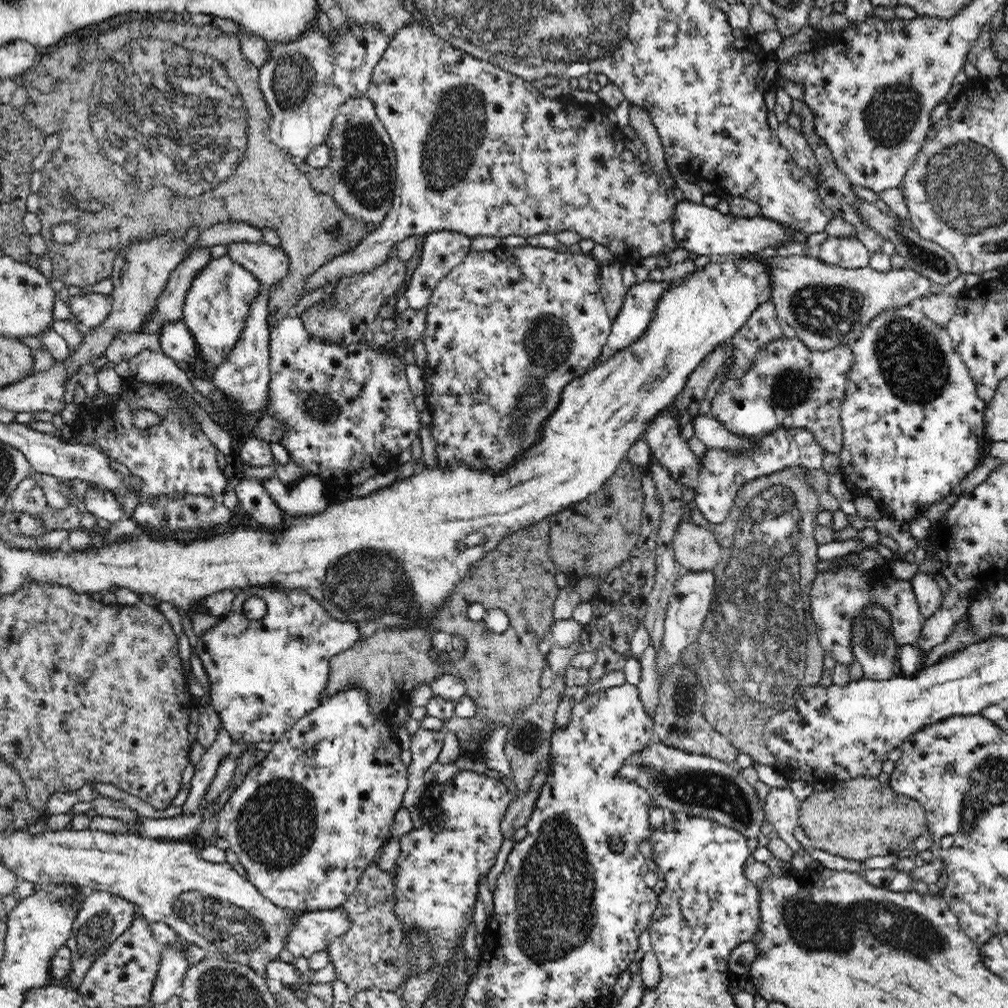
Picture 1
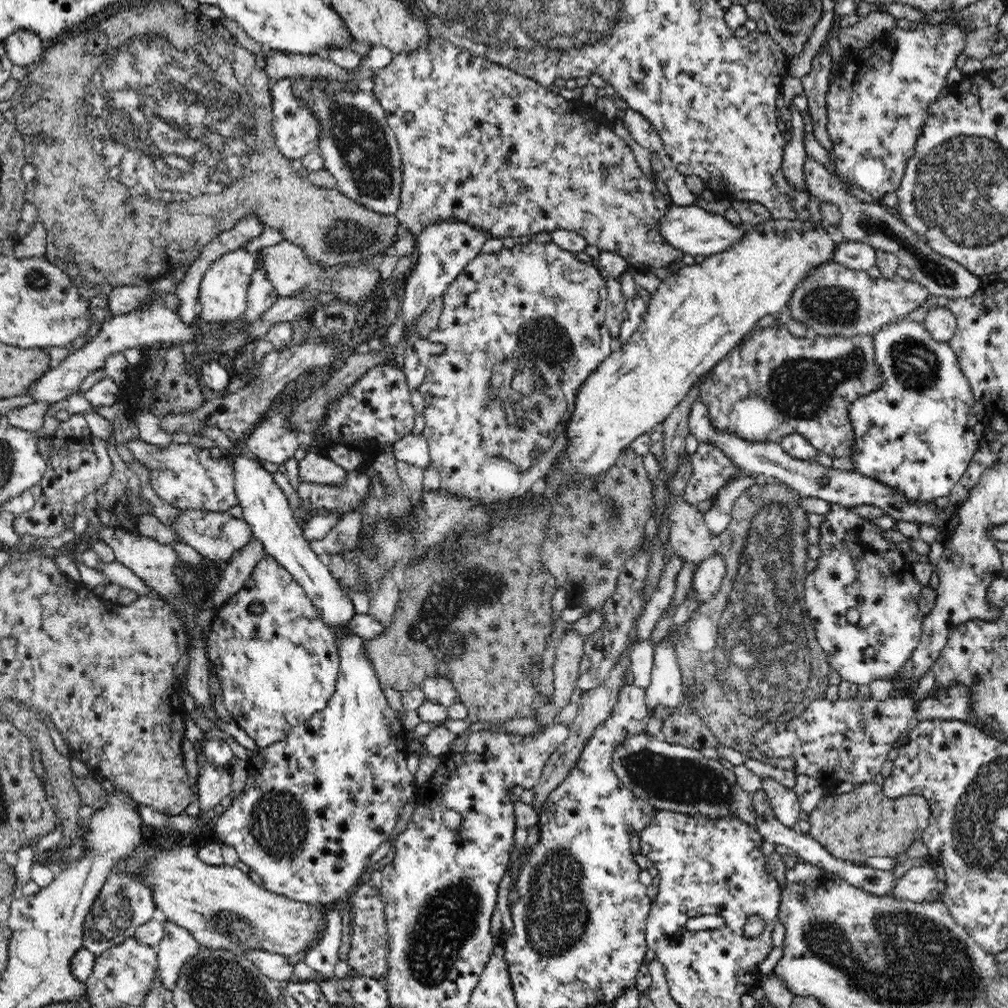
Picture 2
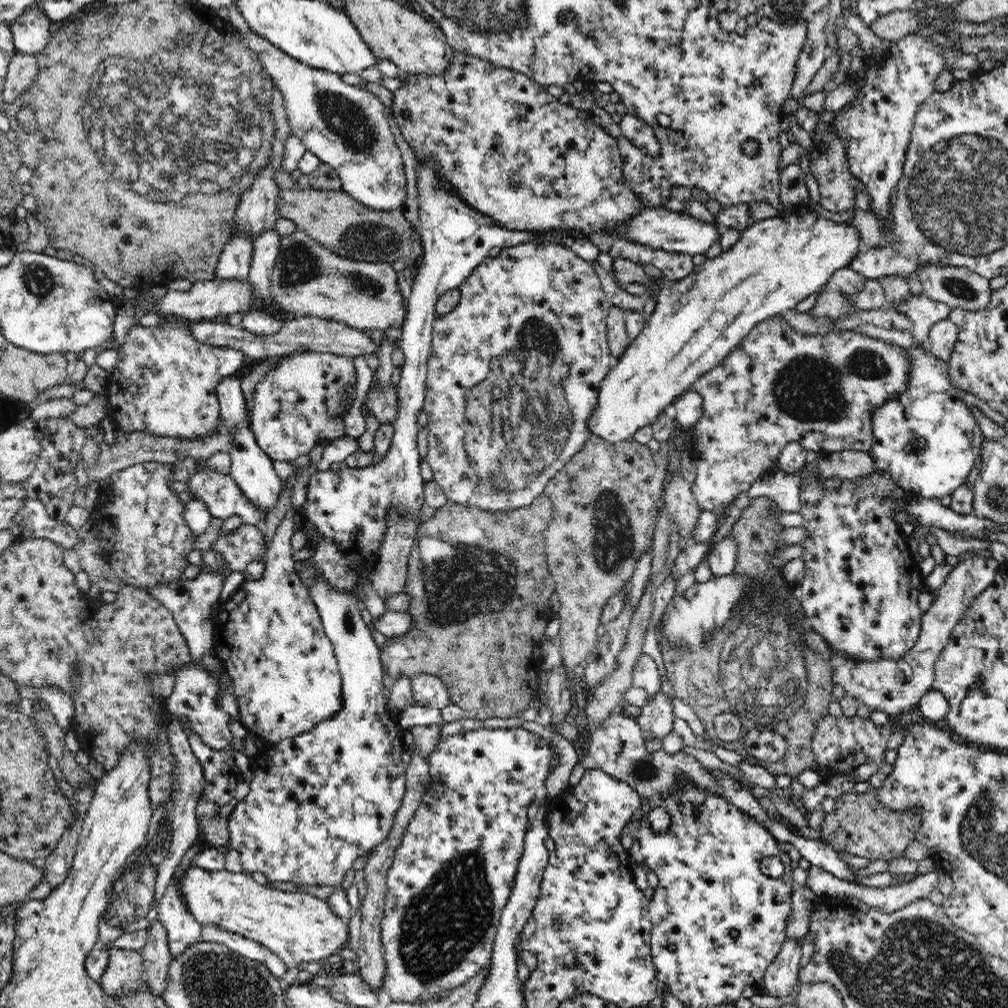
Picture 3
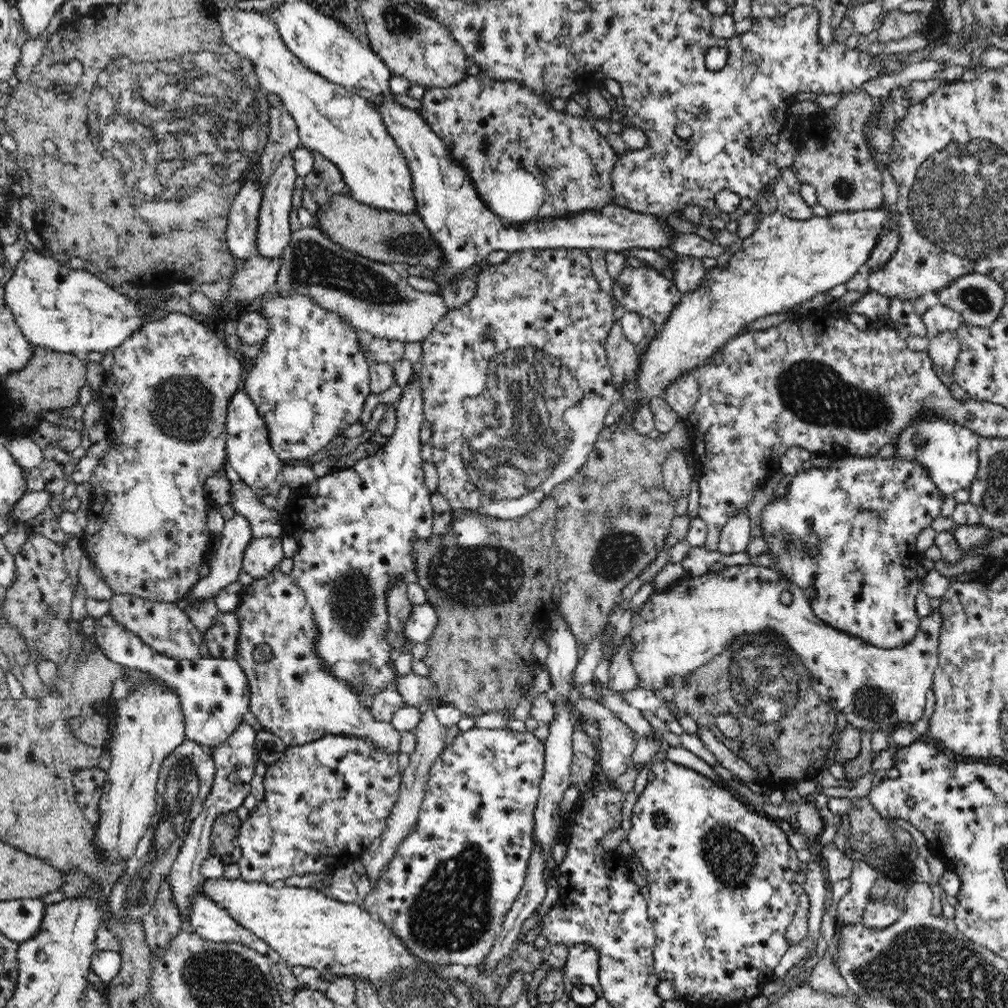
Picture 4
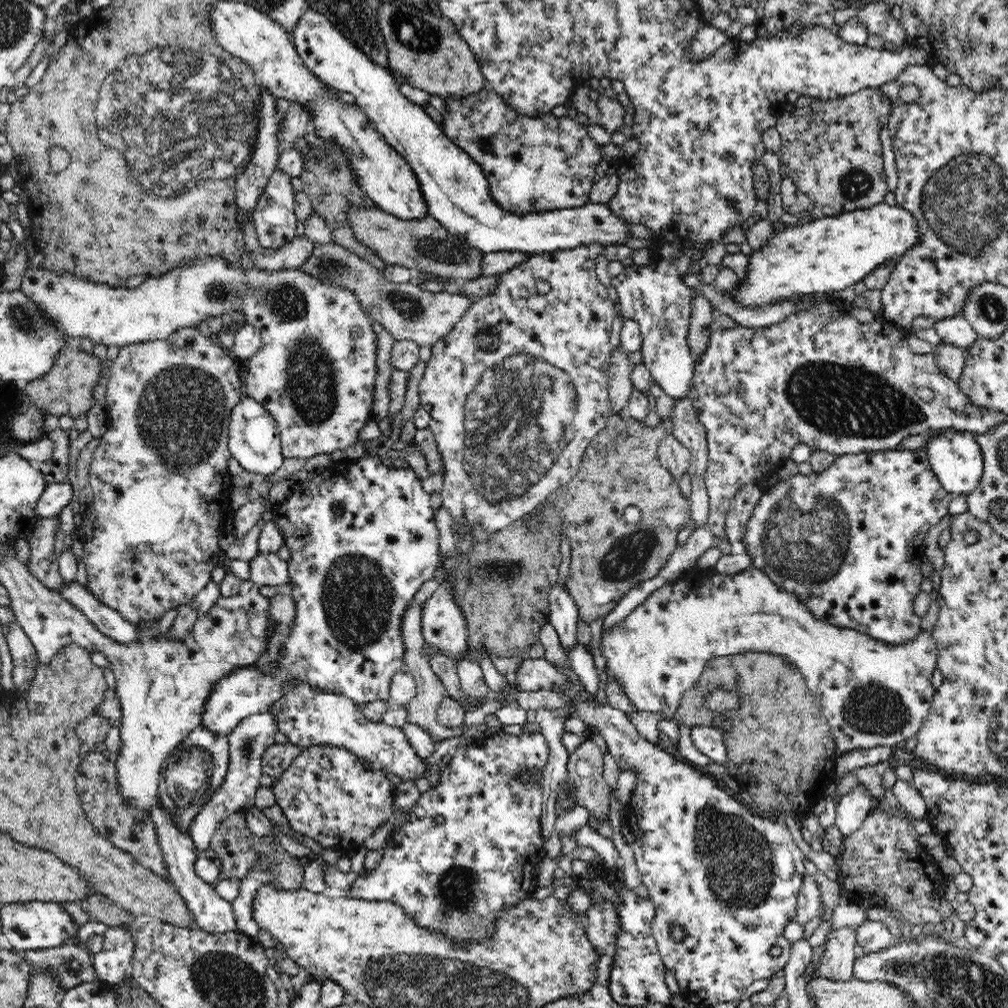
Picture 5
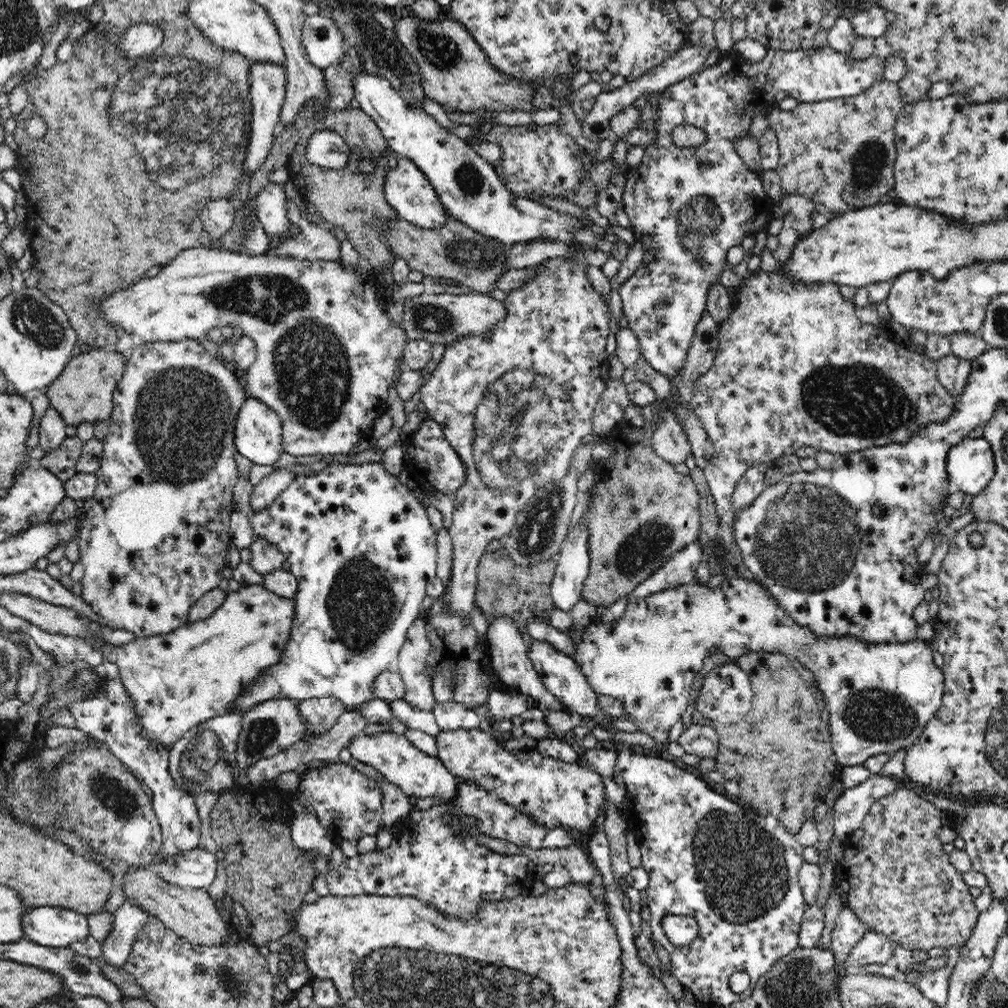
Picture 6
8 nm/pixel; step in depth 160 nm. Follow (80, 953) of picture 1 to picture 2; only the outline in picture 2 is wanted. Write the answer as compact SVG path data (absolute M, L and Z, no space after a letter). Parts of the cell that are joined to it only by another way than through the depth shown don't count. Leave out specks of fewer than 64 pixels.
M123 870L112 871L84 919L82 946L94 956L100 956L106 949L132 937L141 924L152 919L155 909L151 890L141 881L141 876L126 876Z

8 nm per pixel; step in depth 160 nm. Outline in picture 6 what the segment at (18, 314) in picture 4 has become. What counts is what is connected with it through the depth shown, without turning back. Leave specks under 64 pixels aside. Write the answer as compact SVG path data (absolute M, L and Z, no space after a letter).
M196 247L190 248L186 250L182 250L176 255L176 258L173 258L167 265L161 267L160 272L154 277L147 277L144 279L140 279L136 284L129 286L128 288L113 292L112 295L102 299L97 307L99 310L99 314L106 319L106 322L109 322L112 326L119 326L121 332L130 332L130 334L134 336L140 336L142 340L145 340L146 343L151 342L178 342L184 339L198 339L202 336L205 336L208 330L212 330L212 328L222 328L222 326L240 326L244 332L244 334L256 343L257 348L257 359L252 363L252 366L249 366L248 372L246 372L246 384L248 386L247 392L250 394L252 398L257 398L261 400L264 404L267 404L269 407L272 407L272 410L275 410L275 413L278 415L278 418L282 421L282 440L283 440L283 452L288 452L292 456L314 456L317 454L330 454L330 455L348 455L352 453L352 449L354 445L364 445L368 440L370 440L370 436L372 436L372 430L374 430L373 426L368 426L368 424L374 424L374 420L378 418L378 416L382 416L384 412L386 412L388 405L388 390L390 390L390 386L394 386L394 374L400 374L400 371L396 371L396 364L402 364L402 355L404 347L407 345L407 342L410 341L407 337L407 334L404 332L403 327L399 325L393 325L390 323L390 319L386 318L386 314L382 312L382 308L378 306L378 302L374 300L374 277L377 277L377 273L372 272L372 276L358 276L358 271L353 270L353 268L347 268L342 264L339 264L338 261L328 261L328 260L308 260L308 259L298 259L298 258L290 258L289 256L277 255L272 256L270 254L262 254L262 255L252 255L247 252L234 252L229 250L218 249L217 247Z

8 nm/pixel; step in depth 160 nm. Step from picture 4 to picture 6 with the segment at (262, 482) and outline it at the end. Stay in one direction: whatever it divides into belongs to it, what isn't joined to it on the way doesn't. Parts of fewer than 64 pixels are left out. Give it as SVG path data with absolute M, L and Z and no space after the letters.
M249 397L240 407L235 422L235 448L237 451L251 460L259 472L270 469L283 453L282 421L275 410L264 404L257 398Z

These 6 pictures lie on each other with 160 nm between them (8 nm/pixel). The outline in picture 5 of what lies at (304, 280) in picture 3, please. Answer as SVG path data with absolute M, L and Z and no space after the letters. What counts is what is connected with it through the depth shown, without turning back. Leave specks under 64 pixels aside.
M316 243L299 270L308 270L308 274L316 274L316 278L332 278L336 286L348 286L348 290L352 290L352 294L360 298L360 306L364 306L363 309L368 310L368 314L373 314L372 320L378 320L395 340L410 340L420 347L433 345L440 338L446 337L460 317L471 308L472 299L460 293L433 293L408 281L389 282L380 269L374 268L368 261L338 243Z

